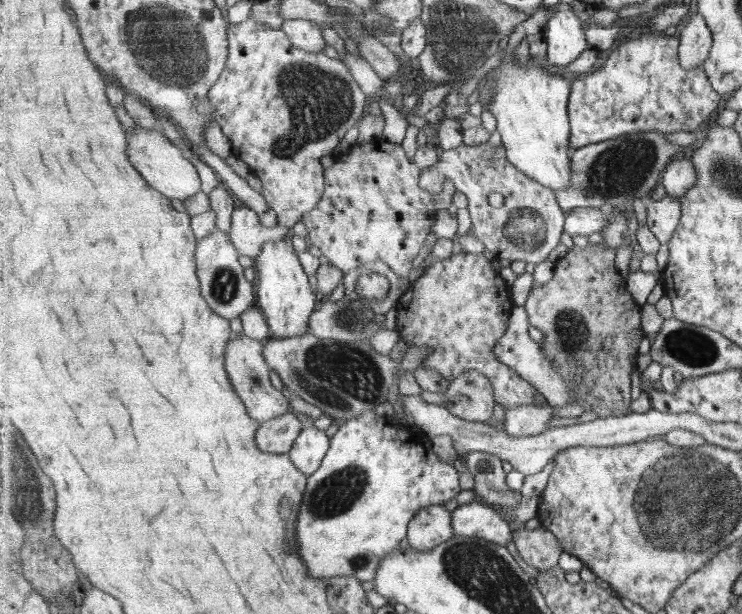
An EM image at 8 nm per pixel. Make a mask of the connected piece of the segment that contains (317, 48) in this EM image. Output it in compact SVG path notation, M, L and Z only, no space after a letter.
M287 19L282 29L297 48L307 52L321 52L328 44L323 28L312 20Z

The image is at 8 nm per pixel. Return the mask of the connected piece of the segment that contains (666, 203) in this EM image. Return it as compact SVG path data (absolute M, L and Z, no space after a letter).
M667 194L658 201L648 202L646 218L659 242L669 245L682 219L681 198Z

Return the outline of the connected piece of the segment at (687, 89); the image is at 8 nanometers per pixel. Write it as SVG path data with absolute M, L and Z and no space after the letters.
M663 31L642 34L638 39L624 42L607 61L587 76L576 76L572 81L569 118L572 121L571 146L580 149L589 144L617 139L637 132L691 132L697 130L721 104L721 93L713 88L703 66L687 69L680 60L680 38Z

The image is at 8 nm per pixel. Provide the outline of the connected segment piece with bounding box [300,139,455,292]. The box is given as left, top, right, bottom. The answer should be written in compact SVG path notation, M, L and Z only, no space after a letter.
M376 140L368 144L354 145L348 153L335 156L335 162L323 169L326 187L319 204L313 210L305 212L301 222L310 242L317 246L321 253L329 259L331 264L338 266L347 275L350 270L361 264L373 264L380 260L387 264L394 273L403 278L400 282L401 289L406 291L410 285L410 274L414 270L413 260L423 248L427 236L436 226L438 211L451 206L451 196L455 194L455 186L451 181L444 183L439 194L431 194L419 188L419 176L423 168L437 164L439 156L434 149L427 147L420 150L414 159L405 156L401 144L391 141Z

